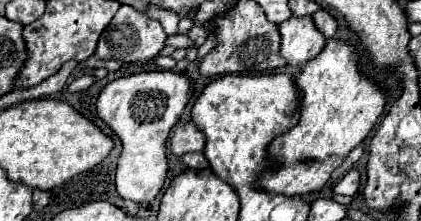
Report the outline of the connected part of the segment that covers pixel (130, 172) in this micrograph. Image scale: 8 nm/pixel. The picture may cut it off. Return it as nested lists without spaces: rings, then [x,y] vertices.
[[[153,70],[123,76],[101,90],[97,98],[97,114],[121,138],[123,144],[115,178],[121,198],[133,202],[153,202],[157,198],[169,170],[165,142],[191,96],[193,88],[189,78],[171,70]]]

